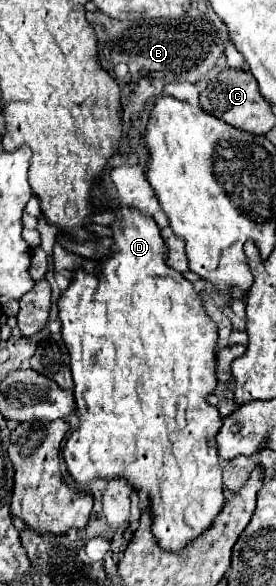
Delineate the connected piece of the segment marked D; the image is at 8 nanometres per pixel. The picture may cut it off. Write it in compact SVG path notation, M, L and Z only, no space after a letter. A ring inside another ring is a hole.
M124 205L114 207L112 211L118 217L118 221L112 225L114 241L116 241L114 255L108 260L106 258L98 260L100 266L96 275L88 275L82 269L78 269L70 287L62 293L62 297L58 301L58 309L60 309L58 317L62 321L62 339L70 351L70 365L72 365L72 377L74 377L74 399L76 399L76 413L78 413L78 429L72 431L72 435L68 437L68 441L64 445L64 461L66 461L70 477L76 483L90 483L96 479L104 479L104 481L122 479L134 491L148 497L150 515L152 515L152 535L156 537L158 545L164 551L174 553L174 551L182 551L182 547L186 547L196 537L200 537L206 529L210 529L226 501L224 485L222 485L222 465L220 465L218 447L216 447L216 439L214 439L222 425L222 417L220 417L218 409L206 401L206 395L216 387L214 345L218 339L218 329L206 315L206 311L202 307L202 299L198 293L194 293L192 283L188 283L178 271L174 271L172 267L166 265L166 261L164 261L166 245L164 245L164 239L160 237L160 229L154 223L154 219L138 213L136 209L124 207ZM180 399L186 399L186 427L182 431L176 429L176 411L178 411Z

